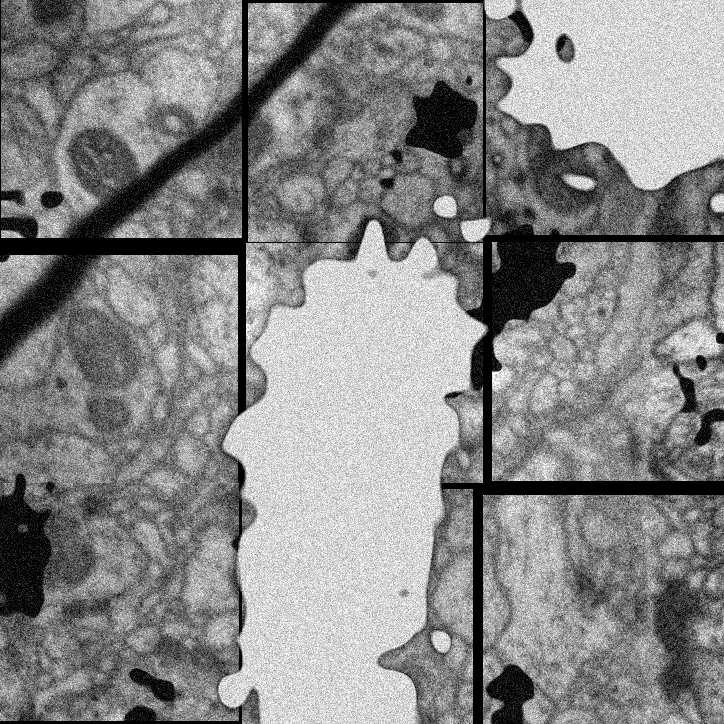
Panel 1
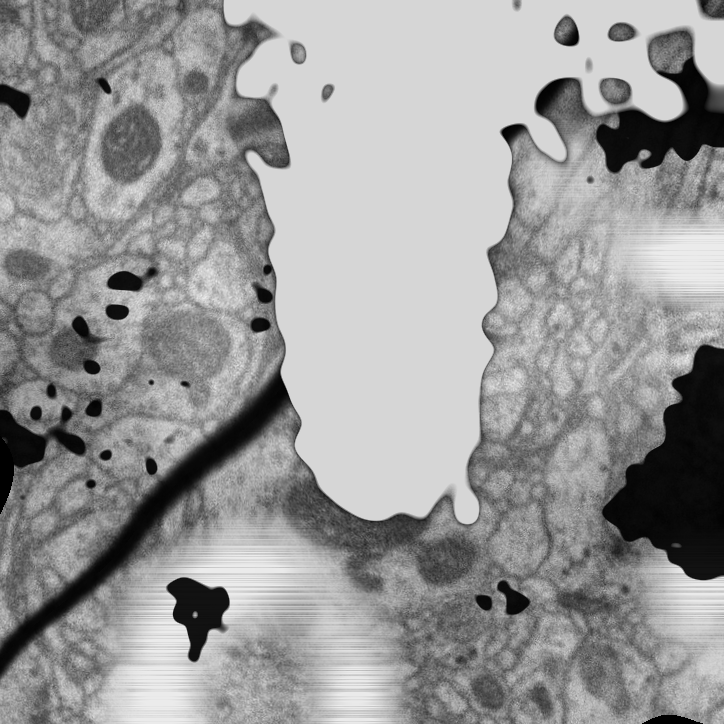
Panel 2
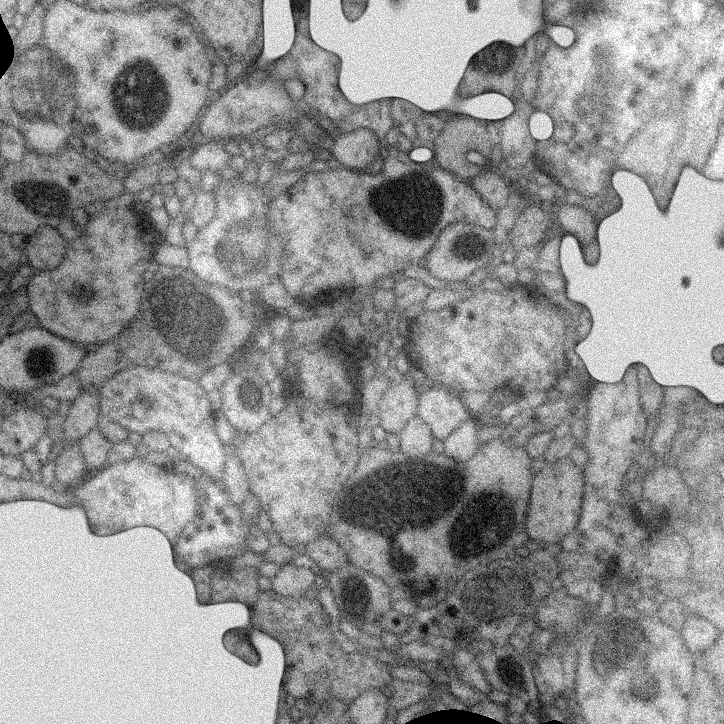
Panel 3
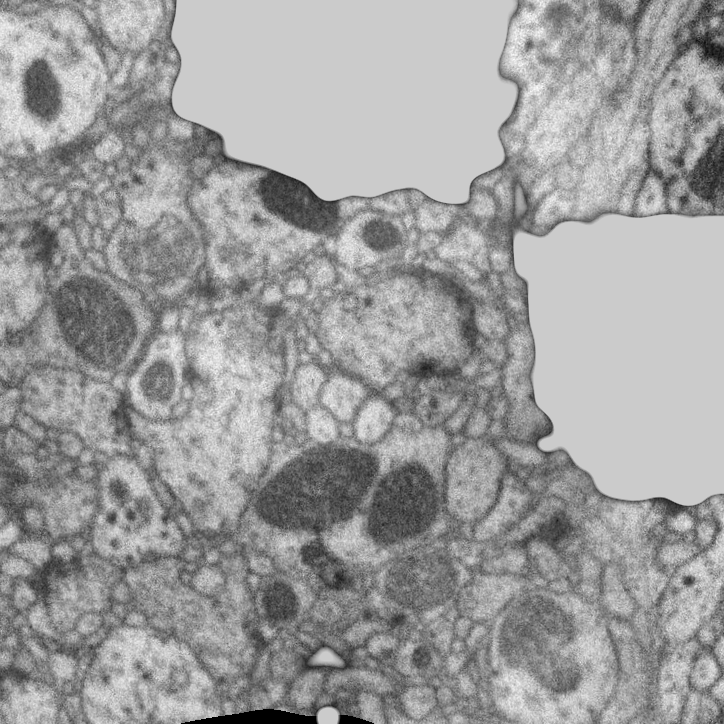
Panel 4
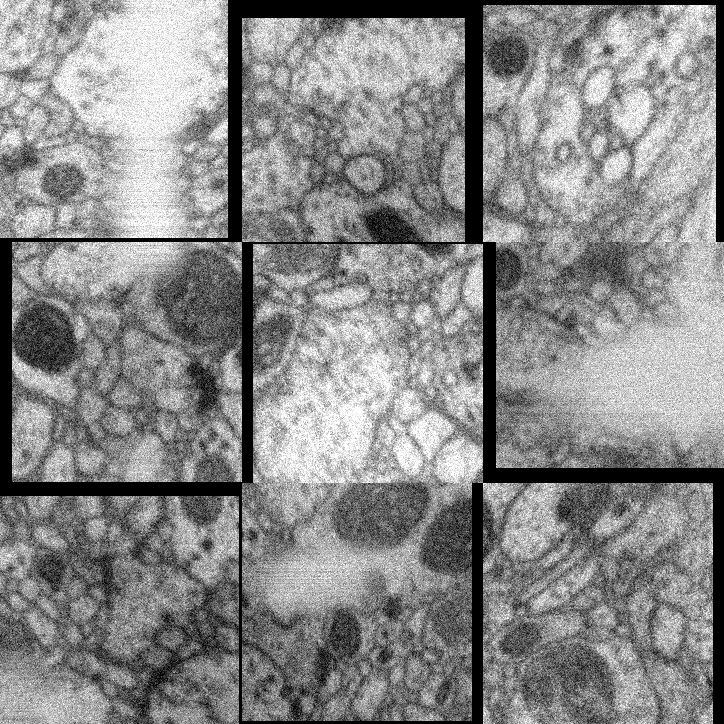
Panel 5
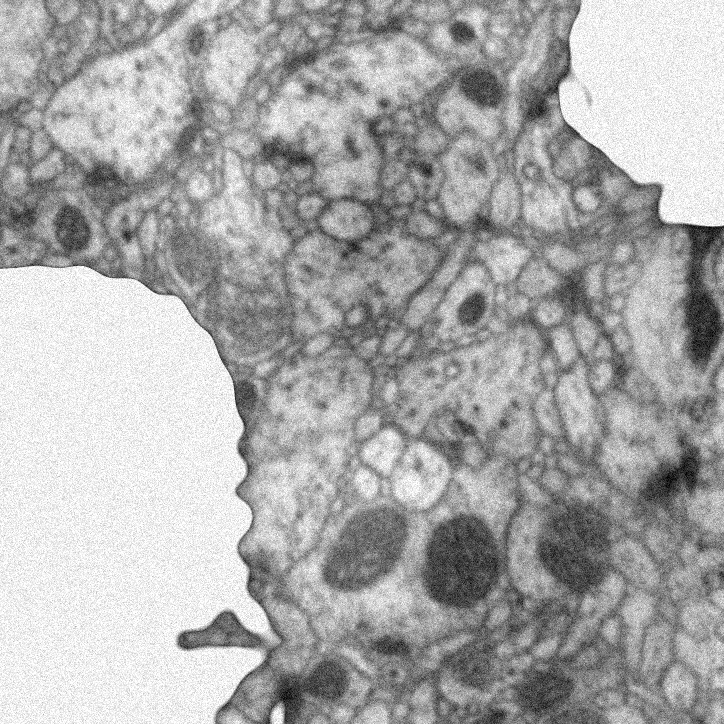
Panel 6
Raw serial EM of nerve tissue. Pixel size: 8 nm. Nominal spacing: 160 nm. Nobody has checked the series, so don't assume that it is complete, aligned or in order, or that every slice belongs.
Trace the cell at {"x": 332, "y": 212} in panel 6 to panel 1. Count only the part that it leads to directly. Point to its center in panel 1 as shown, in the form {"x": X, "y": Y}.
{"x": 303, "y": 194}

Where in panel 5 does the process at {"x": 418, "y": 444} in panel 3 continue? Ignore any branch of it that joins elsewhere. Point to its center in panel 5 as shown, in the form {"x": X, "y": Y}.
{"x": 408, "y": 460}

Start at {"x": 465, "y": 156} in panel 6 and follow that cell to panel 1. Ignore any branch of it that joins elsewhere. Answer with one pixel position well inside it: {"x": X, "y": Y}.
{"x": 409, "y": 198}

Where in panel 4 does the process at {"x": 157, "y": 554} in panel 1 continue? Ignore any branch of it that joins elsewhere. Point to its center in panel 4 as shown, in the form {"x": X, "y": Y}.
{"x": 57, "y": 399}

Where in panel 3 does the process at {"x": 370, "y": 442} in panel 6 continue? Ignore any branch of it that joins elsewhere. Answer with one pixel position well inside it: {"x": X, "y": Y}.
{"x": 443, "y": 410}

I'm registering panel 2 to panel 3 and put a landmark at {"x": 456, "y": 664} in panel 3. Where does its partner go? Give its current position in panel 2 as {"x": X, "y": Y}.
{"x": 427, "y": 687}

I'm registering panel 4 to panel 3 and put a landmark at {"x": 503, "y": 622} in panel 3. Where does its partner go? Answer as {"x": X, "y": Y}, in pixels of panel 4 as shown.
{"x": 426, "y": 611}

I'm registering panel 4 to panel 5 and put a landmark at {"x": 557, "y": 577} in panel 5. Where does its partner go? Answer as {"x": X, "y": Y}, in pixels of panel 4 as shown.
{"x": 503, "y": 530}

